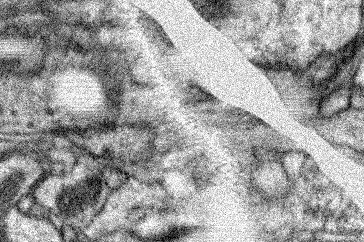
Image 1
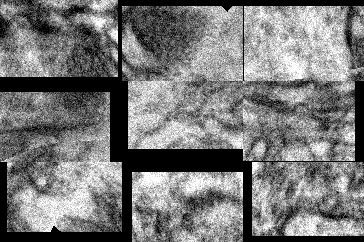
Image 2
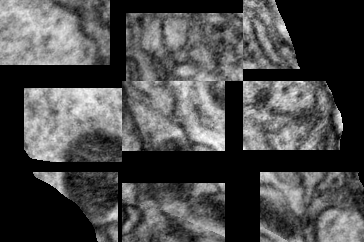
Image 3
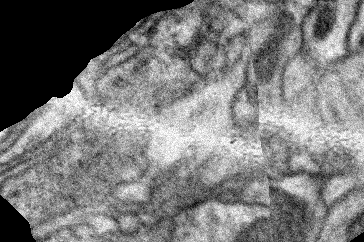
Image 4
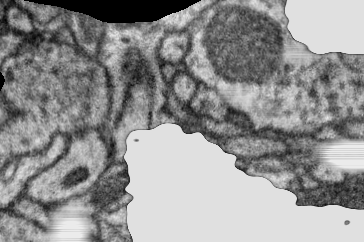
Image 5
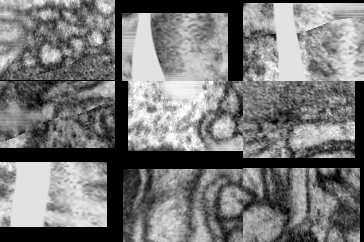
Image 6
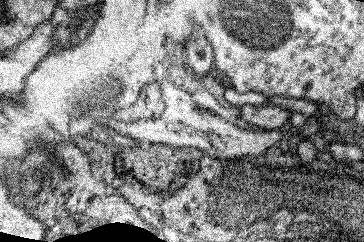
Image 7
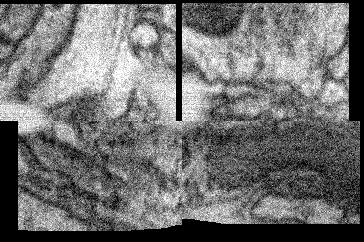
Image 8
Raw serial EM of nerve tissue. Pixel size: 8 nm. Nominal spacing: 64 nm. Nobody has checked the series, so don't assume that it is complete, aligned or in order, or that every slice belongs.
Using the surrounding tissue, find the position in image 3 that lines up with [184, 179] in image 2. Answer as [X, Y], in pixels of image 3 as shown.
[220, 122]

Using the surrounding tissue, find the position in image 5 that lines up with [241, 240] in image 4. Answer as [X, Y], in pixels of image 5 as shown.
[255, 71]

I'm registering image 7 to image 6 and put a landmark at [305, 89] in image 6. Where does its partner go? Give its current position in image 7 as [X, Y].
[278, 202]

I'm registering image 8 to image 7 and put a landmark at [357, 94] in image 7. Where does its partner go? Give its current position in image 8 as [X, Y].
[319, 71]

